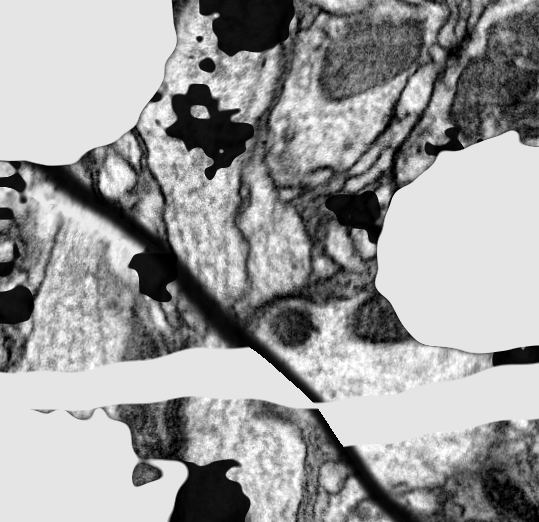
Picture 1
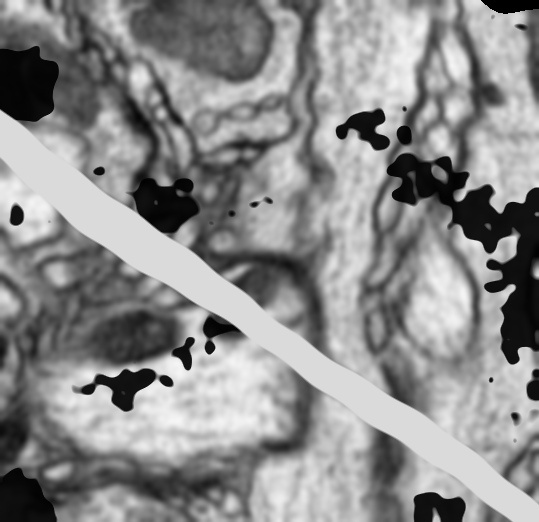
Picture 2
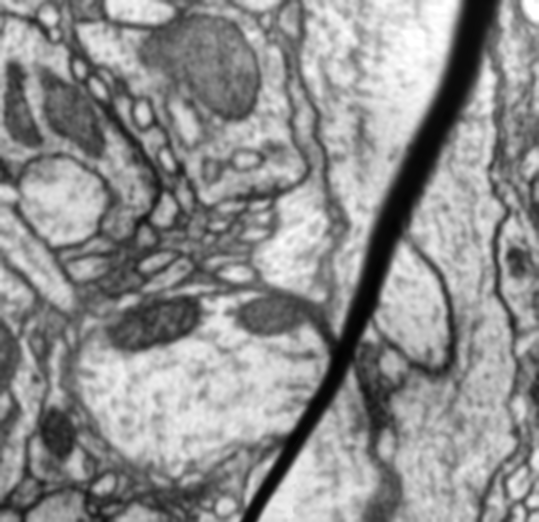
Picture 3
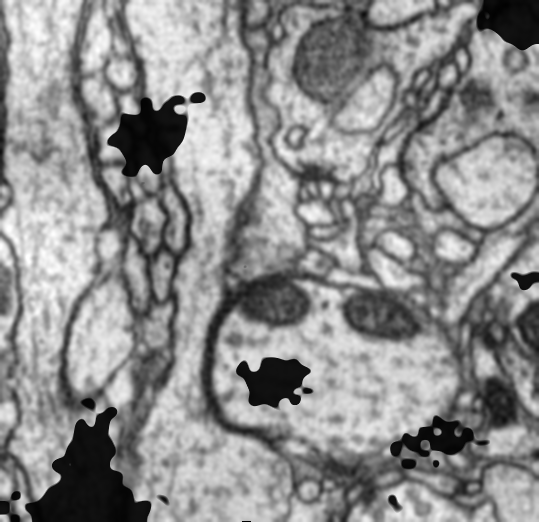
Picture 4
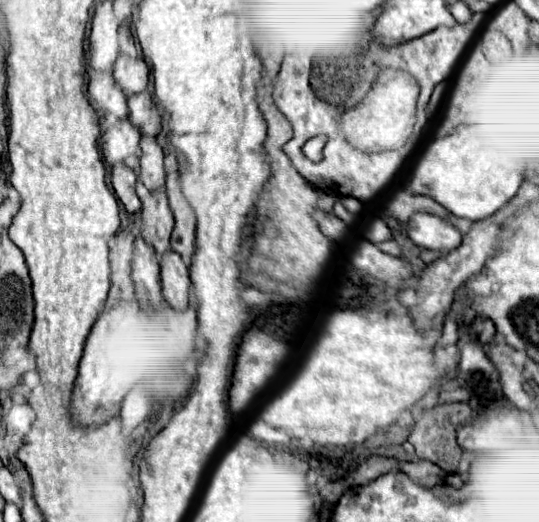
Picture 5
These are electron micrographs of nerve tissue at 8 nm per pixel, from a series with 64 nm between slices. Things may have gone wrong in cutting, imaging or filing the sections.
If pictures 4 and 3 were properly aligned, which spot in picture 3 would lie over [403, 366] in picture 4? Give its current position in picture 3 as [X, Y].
[140, 378]

